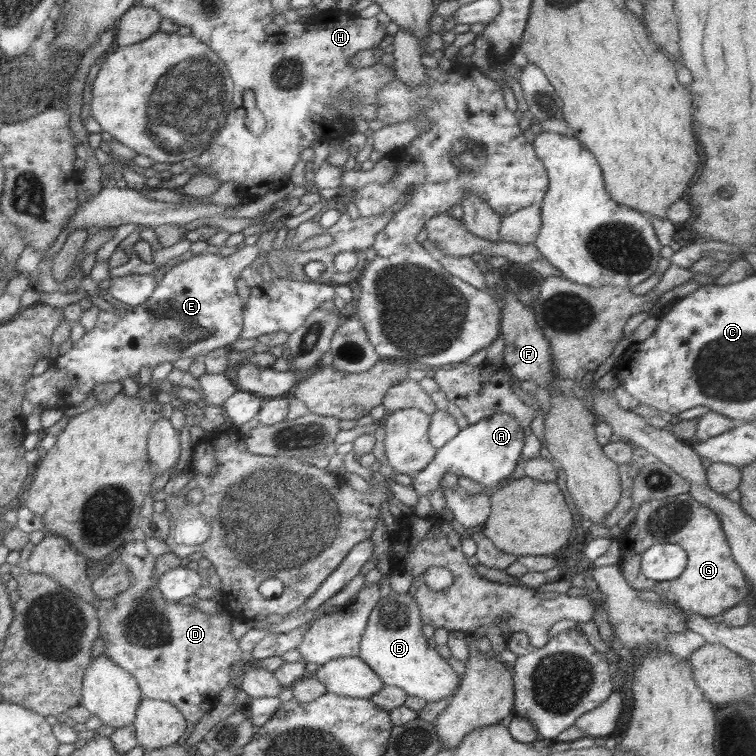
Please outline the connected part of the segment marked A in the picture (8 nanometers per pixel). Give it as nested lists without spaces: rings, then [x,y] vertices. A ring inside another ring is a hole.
[[[496,413],[484,417],[476,424],[459,429],[457,436],[438,449],[428,467],[413,477],[414,484],[411,487],[418,496],[428,496],[430,492],[441,487],[444,474],[456,474],[458,478],[466,476],[474,482],[480,482],[490,494],[500,487],[502,480],[508,480],[514,473],[524,446],[522,425],[511,414]]]

